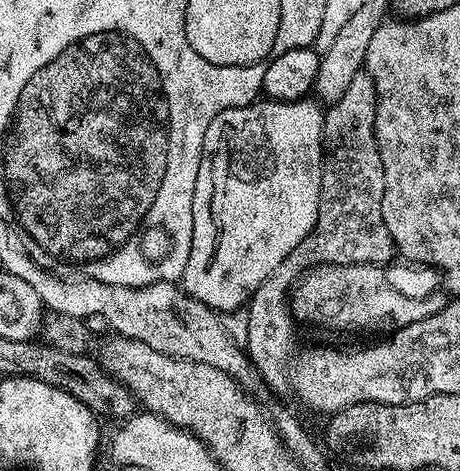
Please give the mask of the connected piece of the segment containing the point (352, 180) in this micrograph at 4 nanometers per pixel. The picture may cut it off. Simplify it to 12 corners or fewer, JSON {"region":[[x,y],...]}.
{"region":[[373,76],[325,109],[315,227],[259,283],[244,348],[275,392],[320,265],[395,257]]}

